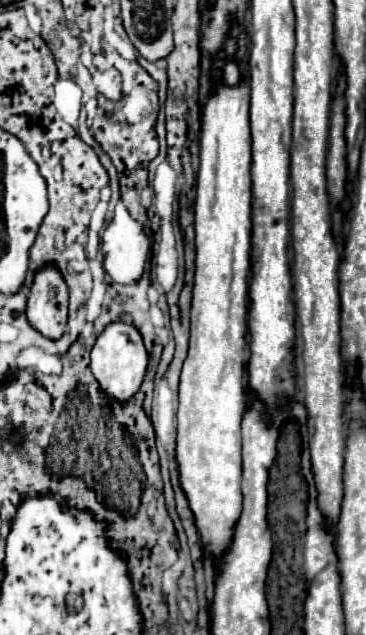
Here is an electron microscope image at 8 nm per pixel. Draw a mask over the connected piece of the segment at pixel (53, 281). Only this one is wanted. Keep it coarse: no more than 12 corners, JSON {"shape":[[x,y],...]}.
{"shape":[[56,263],[34,275],[26,307],[34,329],[58,339],[68,287]]}

